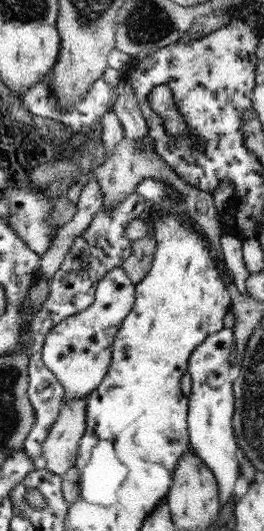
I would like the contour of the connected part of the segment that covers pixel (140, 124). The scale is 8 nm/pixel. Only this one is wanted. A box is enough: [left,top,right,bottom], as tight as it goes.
[113,78,149,140]

